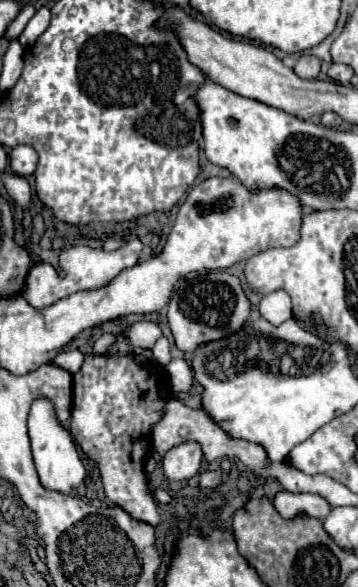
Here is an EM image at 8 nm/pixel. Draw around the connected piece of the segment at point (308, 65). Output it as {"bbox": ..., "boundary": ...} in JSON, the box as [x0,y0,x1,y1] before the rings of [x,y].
{"bbox":[295,55,321,79],"boundary":[[[301,55],[295,65],[295,73],[303,79],[315,79],[321,71],[321,61],[311,55]]]}

